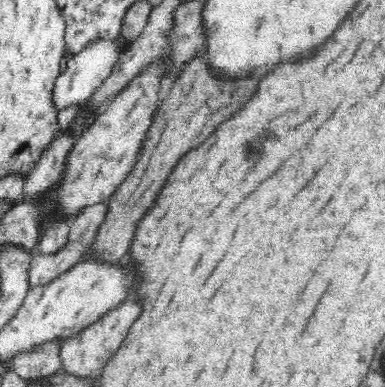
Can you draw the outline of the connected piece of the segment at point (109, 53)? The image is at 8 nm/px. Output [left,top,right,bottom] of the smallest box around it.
[52,35,127,112]

